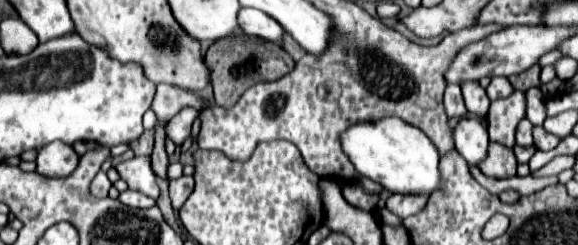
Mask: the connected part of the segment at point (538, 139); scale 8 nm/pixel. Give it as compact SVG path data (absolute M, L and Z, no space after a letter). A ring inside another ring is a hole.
M542 126L534 128L534 144L536 144L536 148L552 150L554 146L558 146L558 142L560 142L560 138L554 136L554 134L550 134L550 132L546 132Z

